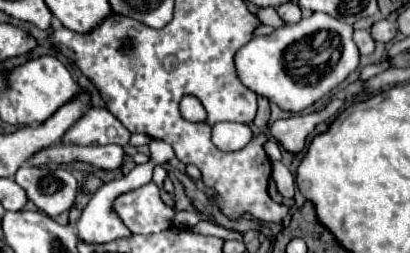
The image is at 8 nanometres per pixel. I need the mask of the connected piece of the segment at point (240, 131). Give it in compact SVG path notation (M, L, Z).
M216 123L212 127L212 143L220 151L238 151L250 143L254 137L250 125L244 123Z

